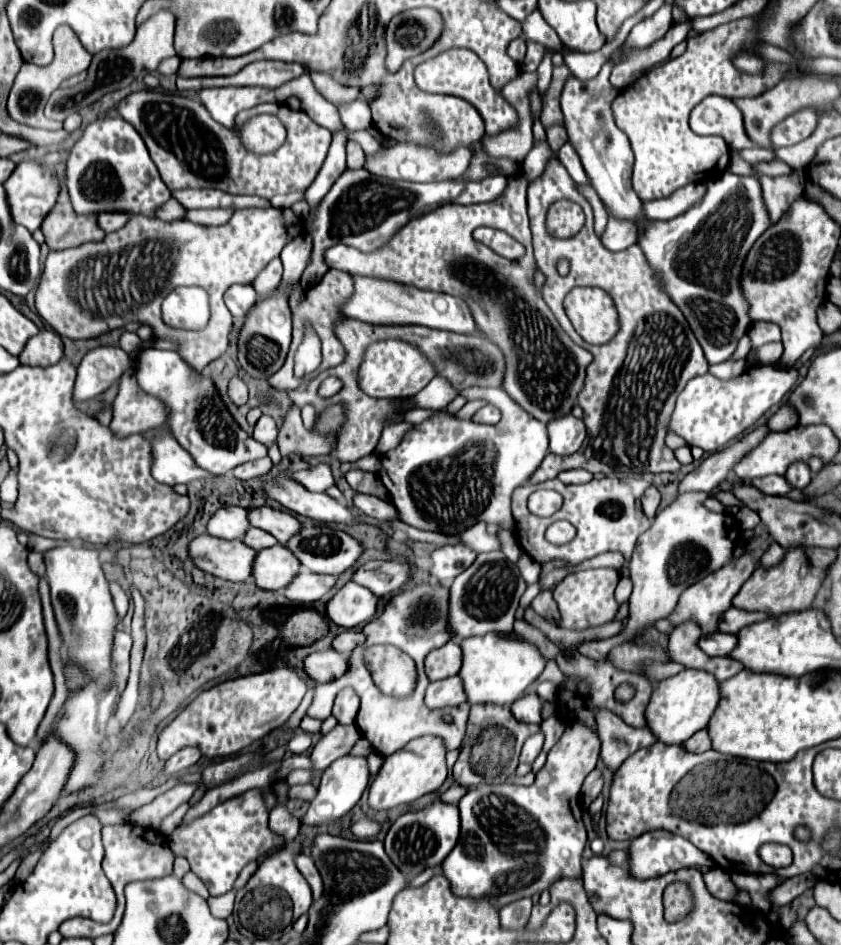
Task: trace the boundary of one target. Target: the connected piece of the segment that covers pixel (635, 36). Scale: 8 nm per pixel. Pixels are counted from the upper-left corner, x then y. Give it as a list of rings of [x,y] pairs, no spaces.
[[[663,4],[651,18],[645,18],[643,22],[639,22],[631,34],[627,36],[627,44],[629,46],[637,46],[637,48],[645,48],[649,44],[653,44],[655,40],[659,40],[669,28],[673,26],[673,18],[671,18],[671,6]]]

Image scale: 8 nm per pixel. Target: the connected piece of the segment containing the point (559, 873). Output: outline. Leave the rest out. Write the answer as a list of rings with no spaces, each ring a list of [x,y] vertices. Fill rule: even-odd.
[[[573,722],[565,728],[565,734],[547,754],[547,762],[537,774],[533,786],[515,784],[481,784],[469,790],[461,802],[461,836],[451,854],[443,860],[441,868],[451,882],[451,892],[461,898],[487,898],[497,910],[521,900],[541,894],[559,878],[581,878],[581,854],[587,842],[587,830],[581,822],[581,810],[571,806],[571,798],[579,798],[585,776],[595,768],[599,760],[599,738],[593,730],[581,722]]]

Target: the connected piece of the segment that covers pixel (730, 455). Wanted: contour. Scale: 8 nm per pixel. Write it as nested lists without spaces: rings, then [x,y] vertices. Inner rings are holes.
[[[761,424],[755,430],[751,430],[747,436],[737,440],[735,444],[727,446],[721,452],[715,452],[707,456],[701,466],[697,466],[691,474],[687,474],[679,486],[679,492],[689,492],[689,490],[703,490],[703,492],[713,492],[723,480],[731,476],[731,470],[743,454],[749,454],[763,438],[769,434],[769,426]]]

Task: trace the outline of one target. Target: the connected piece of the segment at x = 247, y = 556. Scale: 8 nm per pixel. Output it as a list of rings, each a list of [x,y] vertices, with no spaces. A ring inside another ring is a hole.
[[[201,534],[189,542],[193,564],[201,572],[229,582],[245,582],[251,578],[255,554],[253,548],[247,548],[239,540],[221,540],[209,534]]]

